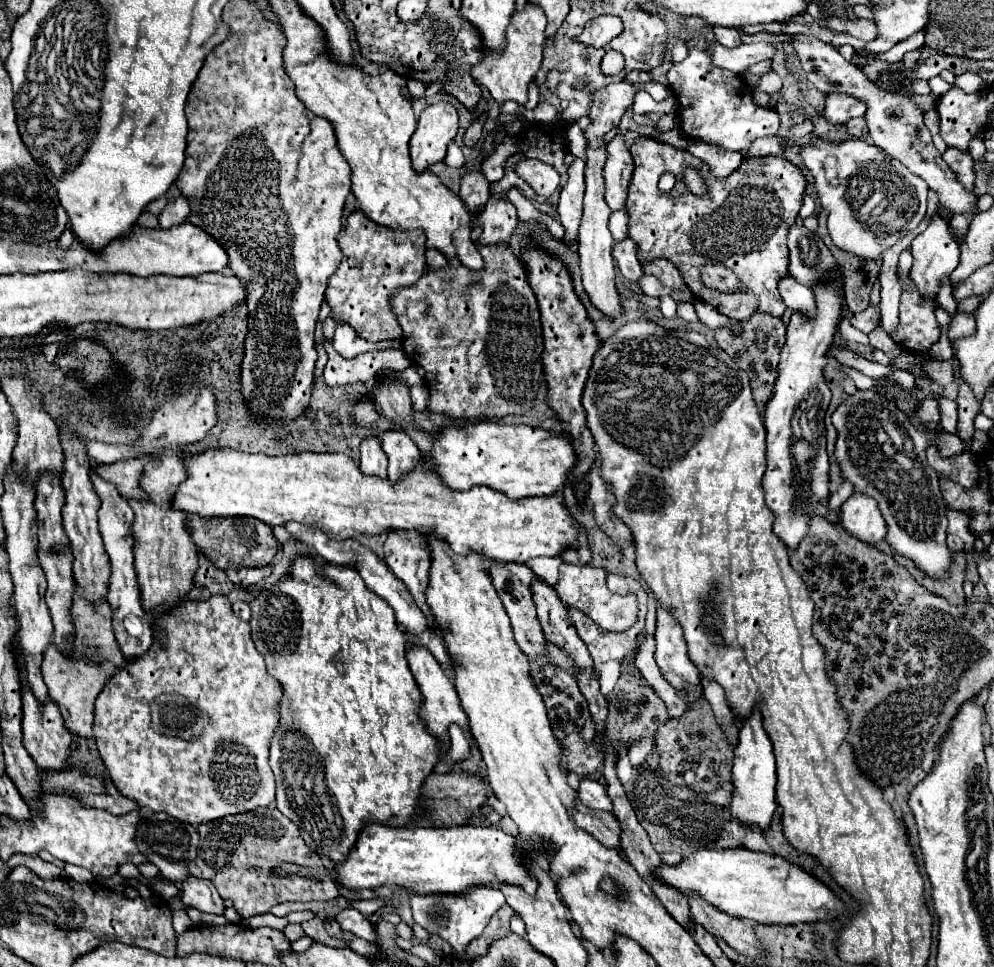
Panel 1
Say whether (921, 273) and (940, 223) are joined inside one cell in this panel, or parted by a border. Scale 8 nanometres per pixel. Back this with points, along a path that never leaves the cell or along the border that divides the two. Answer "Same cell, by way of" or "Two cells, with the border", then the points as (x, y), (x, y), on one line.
Same cell, by way of (930, 248)

